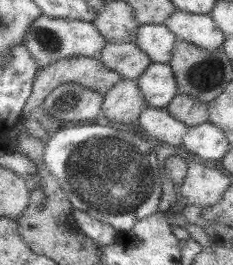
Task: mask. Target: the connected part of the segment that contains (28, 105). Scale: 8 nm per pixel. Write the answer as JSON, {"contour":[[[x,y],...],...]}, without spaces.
{"contour":[[[72,56],[71,58],[63,58],[41,69],[37,69],[34,75],[34,81],[29,97],[26,99],[25,106],[23,107],[20,115],[21,119],[25,119],[32,115],[38,115],[41,111],[41,106],[46,95],[51,92],[55,87],[61,84],[75,83],[81,85],[83,88],[95,91],[98,94],[104,94],[115,83],[121,81],[118,73],[107,69],[97,58],[86,58],[83,56]]]}

